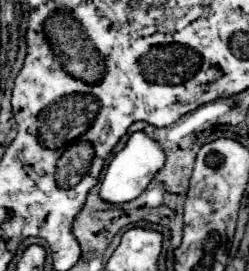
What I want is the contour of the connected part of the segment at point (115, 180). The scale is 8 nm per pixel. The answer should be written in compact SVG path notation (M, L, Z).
M142 131L132 133L128 137L124 149L114 155L114 159L110 161L110 165L104 171L104 177L102 177L102 183L100 183L100 199L116 203L116 205L136 199L148 187L148 183L154 179L154 175L162 169L164 159L166 157L164 157L160 143L156 143L154 139L150 139Z

